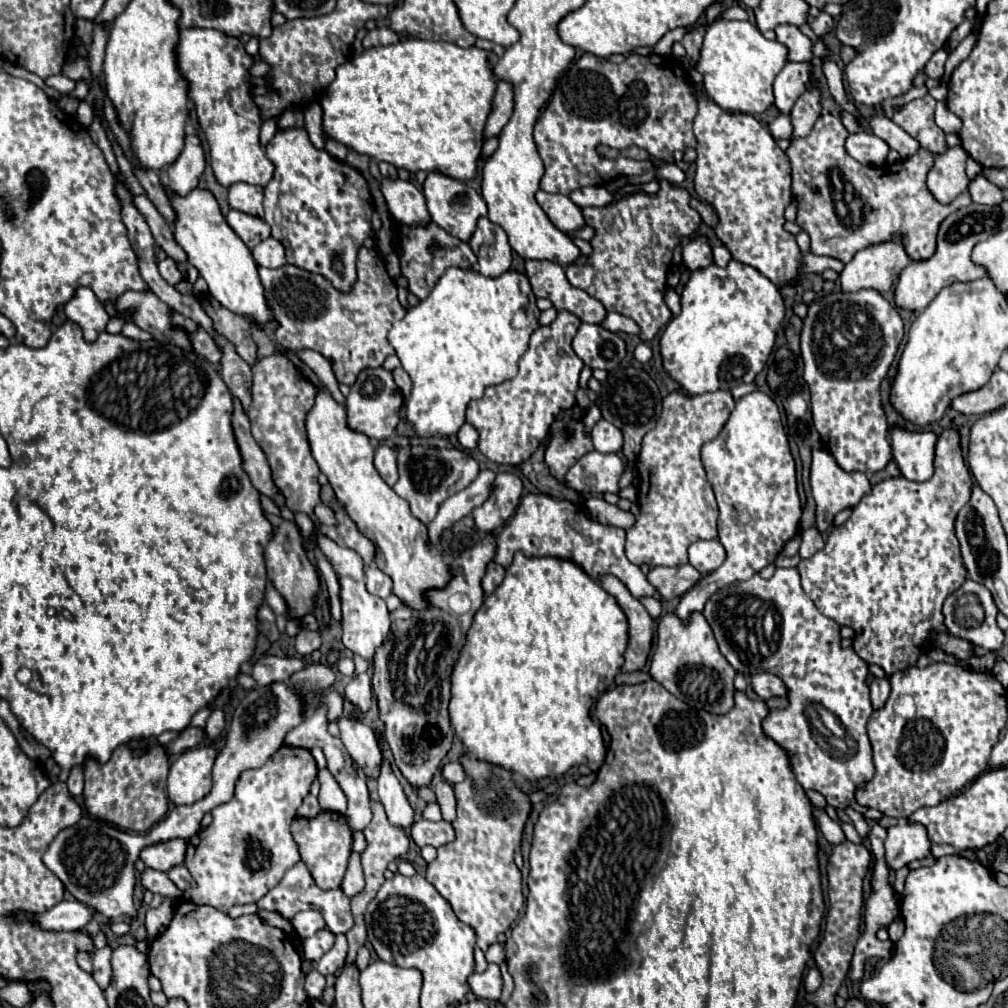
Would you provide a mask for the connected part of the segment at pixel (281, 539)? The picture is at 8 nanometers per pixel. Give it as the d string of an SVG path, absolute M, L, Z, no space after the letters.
M265 513L269 523L273 525L273 537L265 547L265 561L267 561L267 577L275 585L275 589L287 597L287 605L291 605L293 617L303 617L307 613L313 613L315 597L319 591L319 577L315 573L315 567L307 559L307 553L301 545L301 533L299 527L293 521L285 521L283 517Z

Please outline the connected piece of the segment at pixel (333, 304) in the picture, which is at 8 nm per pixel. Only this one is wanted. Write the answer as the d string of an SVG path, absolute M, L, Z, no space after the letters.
M359 249L357 283L351 293L339 293L325 277L307 273L295 265L283 265L279 269L259 267L259 277L275 319L281 325L275 331L279 345L285 349L309 347L319 351L331 361L339 383L353 385L363 369L379 367L393 353L387 333L393 325L391 321L403 317L405 309L399 305L397 287L377 251Z

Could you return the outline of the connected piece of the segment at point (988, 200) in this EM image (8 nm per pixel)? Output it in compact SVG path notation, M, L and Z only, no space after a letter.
M977 175L971 183L971 197L981 205L999 205L1003 201L1003 193L999 187L991 185L983 175Z

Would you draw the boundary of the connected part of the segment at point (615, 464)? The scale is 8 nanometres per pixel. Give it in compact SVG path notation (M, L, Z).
M591 451L583 455L565 475L565 485L579 493L619 493L625 463L615 453Z

